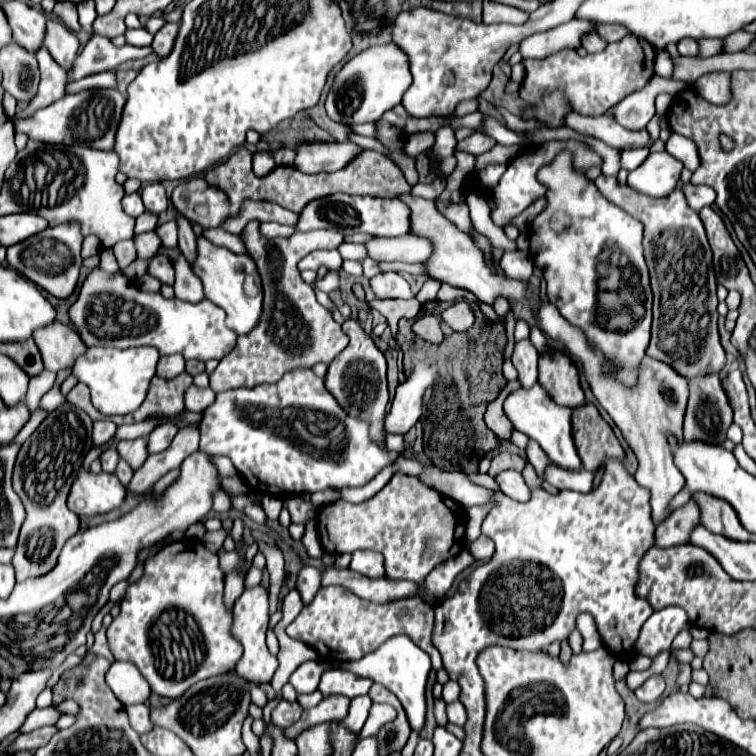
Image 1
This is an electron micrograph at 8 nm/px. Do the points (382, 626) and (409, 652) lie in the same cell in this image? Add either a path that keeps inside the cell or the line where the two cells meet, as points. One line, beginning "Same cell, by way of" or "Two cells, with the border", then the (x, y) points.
Two cells, with the border (338, 666), (342, 662), (360, 660), (366, 654), (384, 645), (384, 642), (392, 636), (406, 635), (413, 639), (424, 652), (429, 654), (432, 669)

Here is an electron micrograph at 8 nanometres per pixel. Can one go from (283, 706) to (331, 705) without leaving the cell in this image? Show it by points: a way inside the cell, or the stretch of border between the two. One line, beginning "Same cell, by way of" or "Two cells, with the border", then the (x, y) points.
Two cells, with the border (283, 729), (292, 726), (292, 724), (295, 724), (296, 722), (299, 722), (303, 714), (303, 709)

